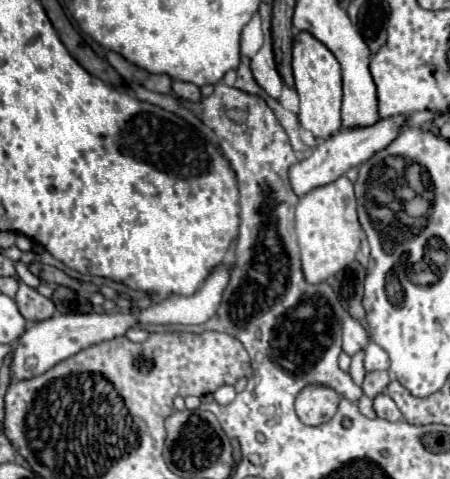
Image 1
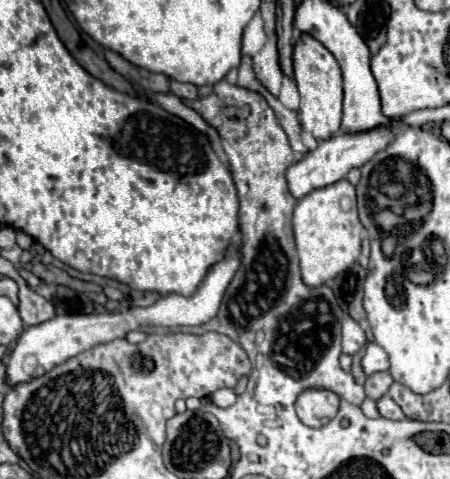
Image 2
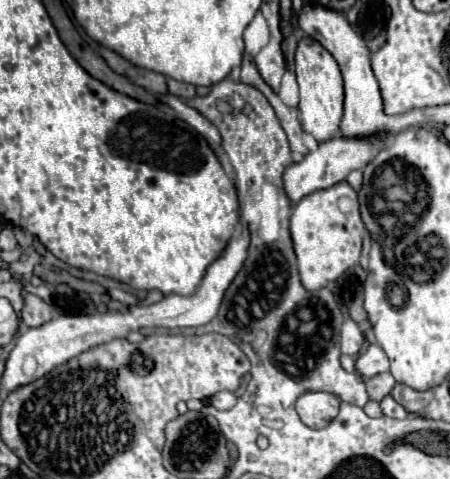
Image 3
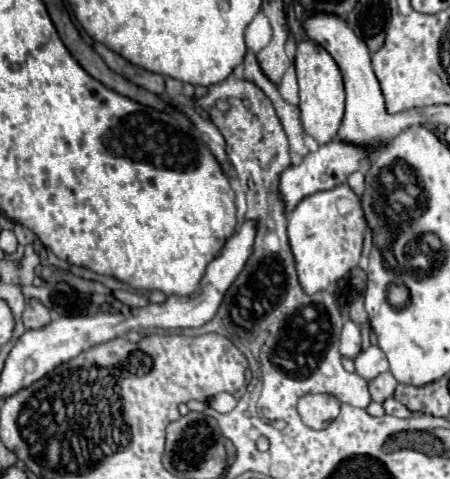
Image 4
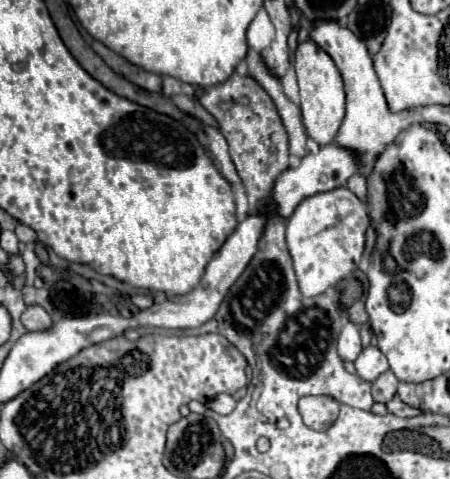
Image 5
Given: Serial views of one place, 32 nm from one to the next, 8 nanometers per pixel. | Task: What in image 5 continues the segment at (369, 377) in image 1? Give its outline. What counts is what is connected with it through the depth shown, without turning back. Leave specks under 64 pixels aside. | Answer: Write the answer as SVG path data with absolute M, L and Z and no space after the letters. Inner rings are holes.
M388 370L384 372L384 376L378 376L372 382L372 396L376 402L390 402L396 396L396 388L398 388L398 380L396 376Z

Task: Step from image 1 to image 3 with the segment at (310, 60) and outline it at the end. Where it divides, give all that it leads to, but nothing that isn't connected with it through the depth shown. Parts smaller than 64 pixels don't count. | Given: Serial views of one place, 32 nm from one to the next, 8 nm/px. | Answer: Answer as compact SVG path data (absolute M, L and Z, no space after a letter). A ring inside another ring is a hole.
M302 38L296 48L296 78L300 86L300 122L302 128L312 134L318 142L328 142L338 134L342 110L344 110L344 88L342 88L342 74L332 58L332 54L320 46L312 38Z

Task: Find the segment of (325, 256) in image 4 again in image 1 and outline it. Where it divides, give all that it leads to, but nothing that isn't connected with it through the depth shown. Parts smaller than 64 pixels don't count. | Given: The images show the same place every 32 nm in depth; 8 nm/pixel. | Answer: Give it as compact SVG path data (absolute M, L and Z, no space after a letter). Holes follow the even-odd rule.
M342 176L340 180L314 188L304 194L296 206L296 234L302 256L302 272L306 282L320 284L330 276L346 270L360 250L362 226L356 214L356 198L352 182Z

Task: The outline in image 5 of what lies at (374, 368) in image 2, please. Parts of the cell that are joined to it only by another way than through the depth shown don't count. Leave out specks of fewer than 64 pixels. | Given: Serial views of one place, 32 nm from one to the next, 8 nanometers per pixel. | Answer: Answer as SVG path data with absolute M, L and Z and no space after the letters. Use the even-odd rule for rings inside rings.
M376 346L364 348L354 364L356 364L358 376L368 382L374 382L380 374L388 370L388 360L384 360L384 354Z

